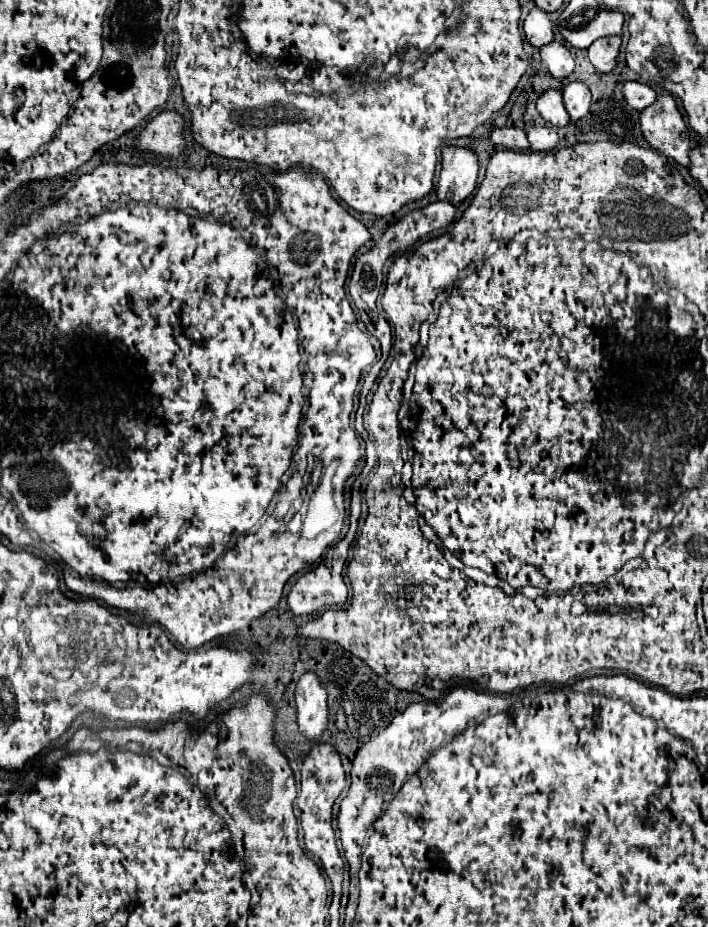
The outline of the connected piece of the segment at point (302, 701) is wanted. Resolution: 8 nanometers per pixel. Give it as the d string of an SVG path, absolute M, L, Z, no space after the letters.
M306 673L296 685L296 723L310 741L316 741L328 725L326 691L314 673Z

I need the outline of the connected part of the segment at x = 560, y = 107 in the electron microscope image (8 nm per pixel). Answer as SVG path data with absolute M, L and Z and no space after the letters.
M548 89L540 95L538 113L546 123L550 123L554 127L566 127L570 121L568 113L564 109L564 103L562 103L560 89Z

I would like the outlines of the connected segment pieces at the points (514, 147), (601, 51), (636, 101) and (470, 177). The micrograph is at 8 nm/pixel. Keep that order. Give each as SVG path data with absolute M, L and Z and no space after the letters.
M504 127L504 129L496 129L494 135L490 137L492 143L496 147L502 147L506 151L516 151L516 153L522 153L530 147L528 139L526 139L526 133L522 129L516 129L516 127Z
M620 35L602 37L588 47L588 57L598 73L610 73L618 63L618 51L620 51Z
M636 81L624 83L624 99L634 111L642 111L644 107L650 107L656 101L656 93L652 87Z
M444 147L442 171L438 179L438 199L452 205L460 205L476 187L478 161L470 149Z

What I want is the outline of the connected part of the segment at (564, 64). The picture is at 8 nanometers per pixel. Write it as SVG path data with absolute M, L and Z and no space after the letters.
M552 41L550 45L540 49L540 55L542 55L542 61L546 63L548 71L556 79L564 79L564 77L572 75L572 71L574 71L574 57L566 49L566 45L562 45L558 41Z

